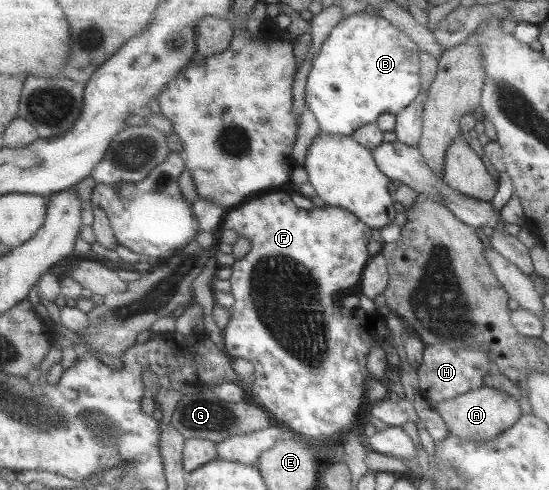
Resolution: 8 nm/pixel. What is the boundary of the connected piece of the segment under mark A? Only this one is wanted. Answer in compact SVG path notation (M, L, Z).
M484 385L473 392L465 392L449 400L441 400L434 406L444 420L449 434L472 441L487 442L499 432L503 432L505 428L509 428L521 416L518 399L509 396L503 390Z

